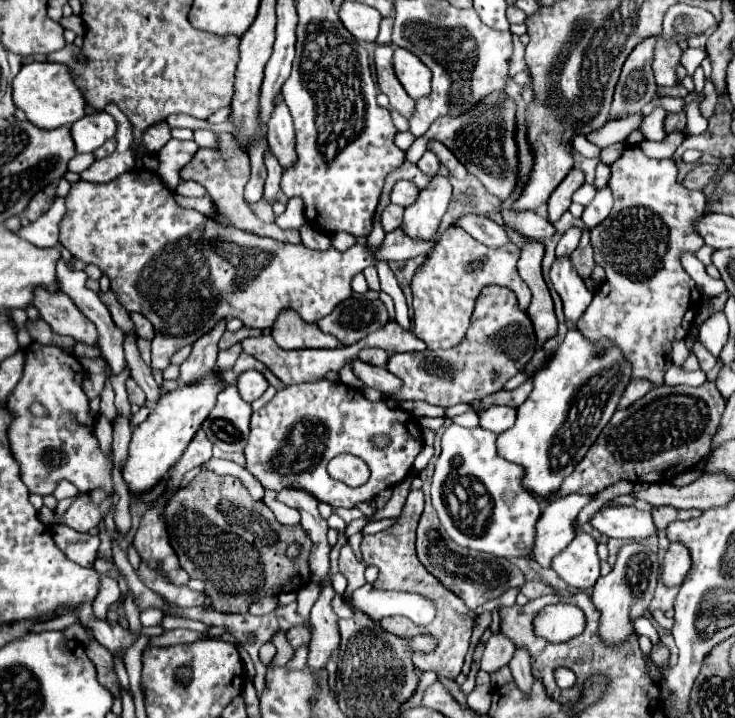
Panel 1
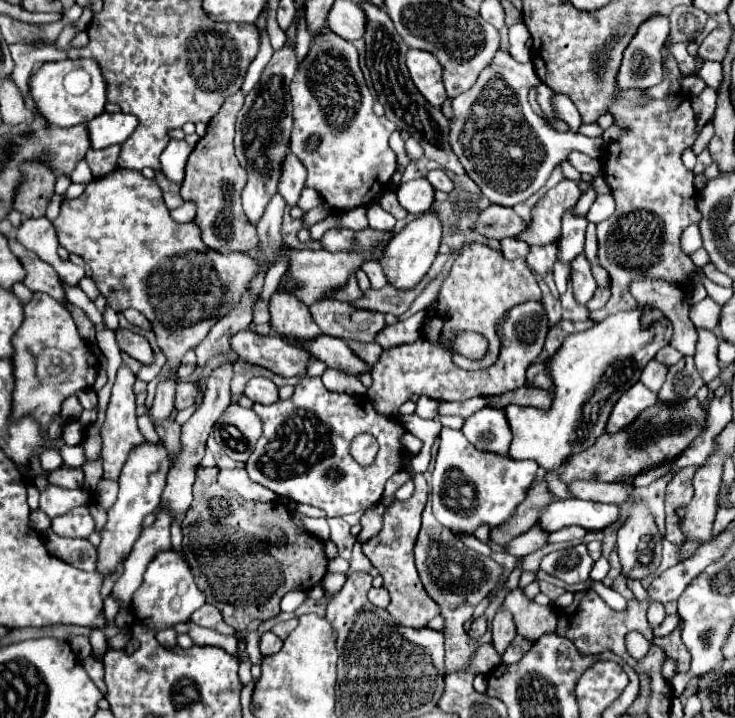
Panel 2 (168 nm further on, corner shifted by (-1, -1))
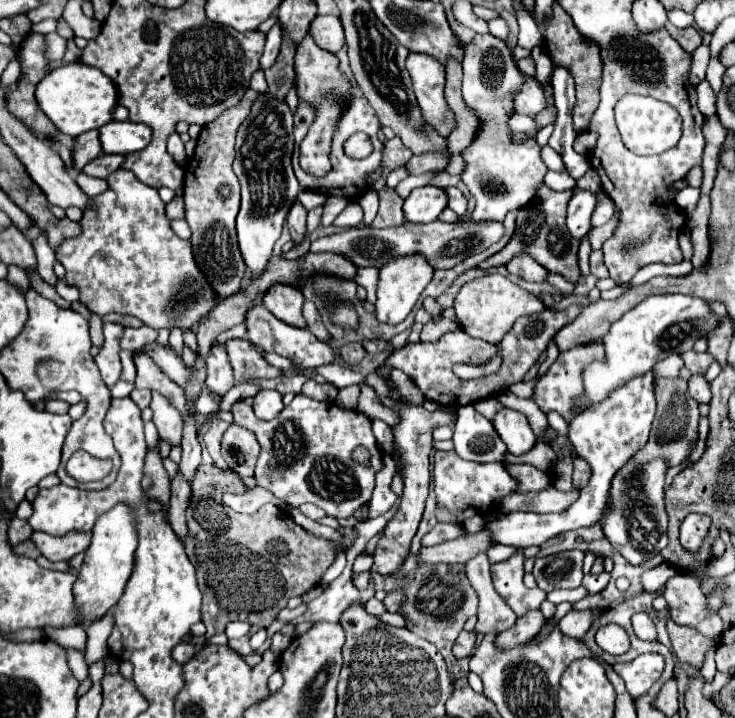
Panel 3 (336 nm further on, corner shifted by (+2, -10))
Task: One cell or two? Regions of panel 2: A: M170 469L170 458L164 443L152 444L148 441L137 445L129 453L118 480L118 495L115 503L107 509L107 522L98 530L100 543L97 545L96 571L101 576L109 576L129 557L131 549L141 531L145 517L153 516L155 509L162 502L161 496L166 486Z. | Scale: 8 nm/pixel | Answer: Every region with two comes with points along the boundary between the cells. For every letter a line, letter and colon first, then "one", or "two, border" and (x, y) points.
A: one

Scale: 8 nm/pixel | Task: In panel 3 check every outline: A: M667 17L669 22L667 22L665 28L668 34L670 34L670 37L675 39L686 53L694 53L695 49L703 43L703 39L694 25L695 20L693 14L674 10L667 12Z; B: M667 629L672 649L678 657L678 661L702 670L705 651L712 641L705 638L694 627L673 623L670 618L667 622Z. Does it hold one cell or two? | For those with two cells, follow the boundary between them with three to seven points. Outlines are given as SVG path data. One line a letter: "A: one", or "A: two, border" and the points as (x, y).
A: two, border (668, 22), (671, 22), (678, 28), (693, 25)
B: one

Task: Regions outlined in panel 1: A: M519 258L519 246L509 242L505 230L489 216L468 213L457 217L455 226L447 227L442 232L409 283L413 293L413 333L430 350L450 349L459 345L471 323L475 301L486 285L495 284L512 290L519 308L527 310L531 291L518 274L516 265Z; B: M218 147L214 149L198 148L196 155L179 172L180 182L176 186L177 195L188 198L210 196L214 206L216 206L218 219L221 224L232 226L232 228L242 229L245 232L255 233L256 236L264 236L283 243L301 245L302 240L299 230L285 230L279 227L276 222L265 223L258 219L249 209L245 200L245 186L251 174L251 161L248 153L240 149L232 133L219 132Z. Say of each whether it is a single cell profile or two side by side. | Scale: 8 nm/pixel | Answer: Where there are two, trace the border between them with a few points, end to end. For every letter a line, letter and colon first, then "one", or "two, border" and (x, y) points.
A: two, border (455, 226), (463, 228), (470, 235), (488, 245), (499, 245), (508, 242)
B: two, border (181, 179), (195, 180), (205, 190), (207, 195)

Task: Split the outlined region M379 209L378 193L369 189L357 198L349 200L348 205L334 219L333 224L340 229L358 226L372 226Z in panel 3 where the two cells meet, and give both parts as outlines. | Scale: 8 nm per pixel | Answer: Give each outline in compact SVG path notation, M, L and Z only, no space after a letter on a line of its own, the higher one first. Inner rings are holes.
M369 189L356 199L363 209L363 226L372 226L373 219L376 218L379 209L378 193Z
M349 200L348 205L334 219L333 224L340 229L363 226L363 209L356 200Z

